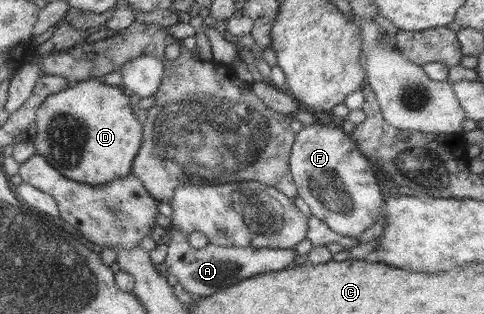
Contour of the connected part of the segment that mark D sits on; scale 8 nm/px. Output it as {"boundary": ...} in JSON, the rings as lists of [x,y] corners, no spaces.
{"boundary":[[[103,77],[89,78],[74,86],[47,96],[36,109],[37,136],[33,141],[41,154],[60,174],[87,185],[103,185],[125,177],[132,170],[134,159],[142,146],[143,122],[134,113],[129,96],[117,86],[110,86]]]}

